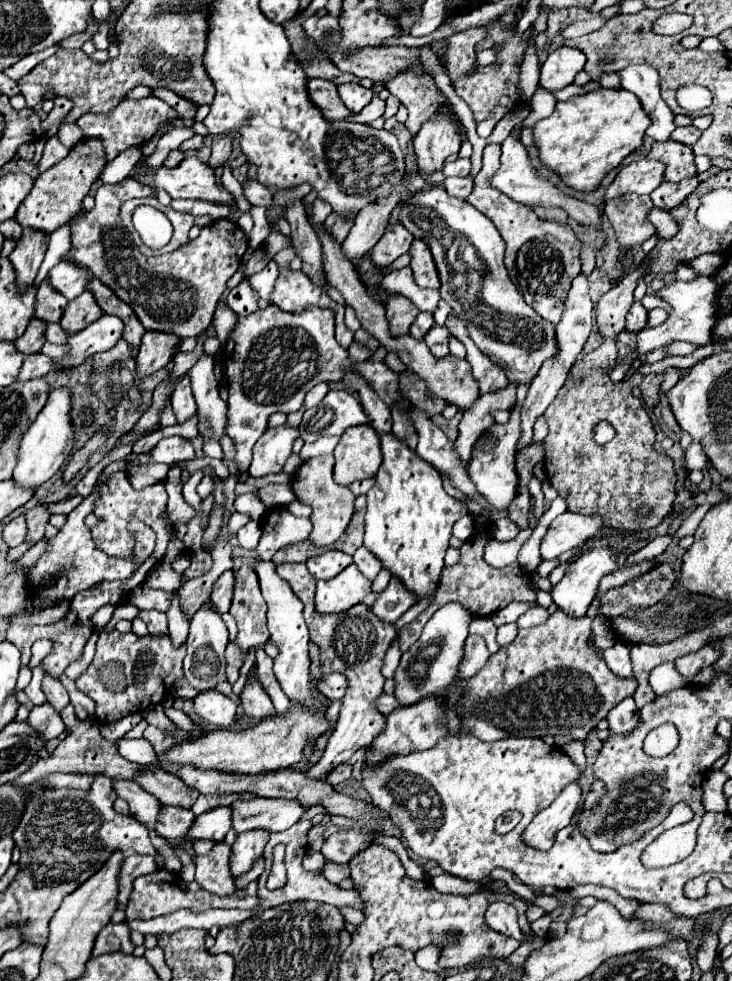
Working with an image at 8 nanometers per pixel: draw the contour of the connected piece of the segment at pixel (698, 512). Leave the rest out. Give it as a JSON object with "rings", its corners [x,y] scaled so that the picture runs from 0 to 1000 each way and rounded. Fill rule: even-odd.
{"rings":[[[960,514],[951,517],[951,519],[944,523],[944,525],[932,533],[930,537],[925,541],[926,546],[934,547],[940,545],[948,545],[952,536],[960,529],[963,524],[967,522],[969,518],[974,516],[973,514]]]}

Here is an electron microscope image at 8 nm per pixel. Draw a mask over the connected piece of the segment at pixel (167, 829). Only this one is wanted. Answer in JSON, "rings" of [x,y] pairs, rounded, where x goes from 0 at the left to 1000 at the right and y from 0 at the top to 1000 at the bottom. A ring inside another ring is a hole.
{"rings":[[[225,822],[217,832],[214,846],[220,846],[220,852],[225,852],[234,860],[239,858],[242,864],[255,869],[261,873],[261,877],[266,877],[266,873],[269,873],[264,866],[266,858],[250,858],[250,850],[255,850],[255,846],[261,846],[261,838],[266,838],[266,830],[261,826],[253,826],[245,822]]]}

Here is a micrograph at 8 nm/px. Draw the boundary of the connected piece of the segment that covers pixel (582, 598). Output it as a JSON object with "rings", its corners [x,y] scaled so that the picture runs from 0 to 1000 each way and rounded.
{"rings":[[[832,555],[796,563],[755,599],[755,614],[777,628],[799,628],[802,618],[816,606],[818,591],[843,581],[843,565],[846,561]]]}

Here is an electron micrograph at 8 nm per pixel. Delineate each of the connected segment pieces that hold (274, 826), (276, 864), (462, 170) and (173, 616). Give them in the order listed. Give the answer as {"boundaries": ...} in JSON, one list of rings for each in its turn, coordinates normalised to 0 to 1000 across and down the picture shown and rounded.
{"boundaries":[[[[346,813],[346,815],[321,815],[318,826],[318,844],[335,848],[343,844],[362,844],[367,848],[387,848],[406,840],[417,830],[417,822],[408,822],[403,815],[381,813]]],[[[378,862],[376,869],[373,869],[373,887],[370,887],[367,897],[365,897],[365,905],[367,905],[367,907],[384,905],[384,903],[389,901],[389,897],[392,897],[392,893],[389,893],[389,883],[387,883],[387,871],[389,871],[387,862]]],[[[624,161],[622,165],[611,165],[602,175],[608,181],[613,181],[613,179],[630,179],[633,181],[633,179],[641,179],[641,173],[643,173],[643,165],[635,161]]],[[[239,614],[234,616],[234,622],[228,622],[228,630],[231,630],[234,654],[236,654],[236,659],[247,659],[255,652],[258,634],[255,634],[255,630],[250,630],[250,622],[245,622],[245,618],[239,618]]]]}

